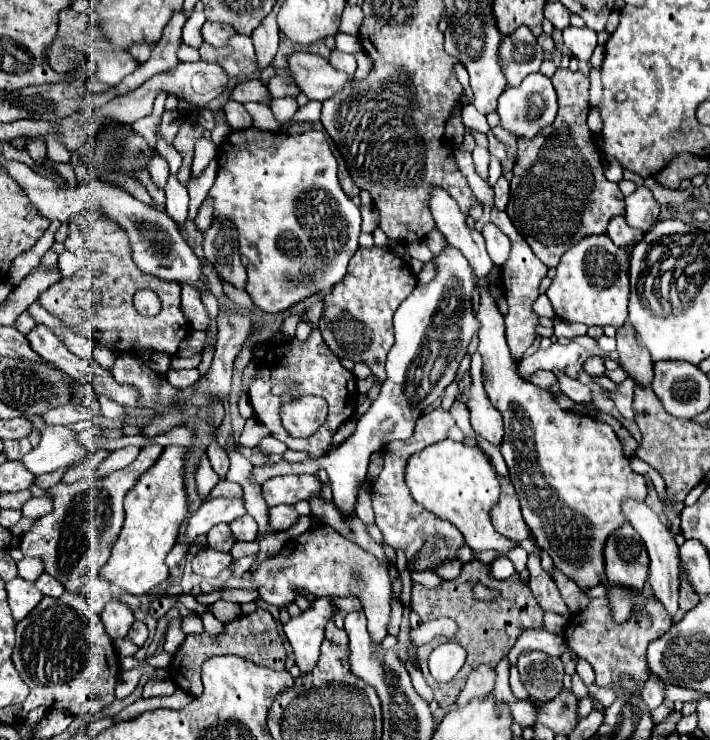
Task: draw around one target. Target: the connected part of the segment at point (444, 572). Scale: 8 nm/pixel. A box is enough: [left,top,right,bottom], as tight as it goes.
[436,560,463,579]

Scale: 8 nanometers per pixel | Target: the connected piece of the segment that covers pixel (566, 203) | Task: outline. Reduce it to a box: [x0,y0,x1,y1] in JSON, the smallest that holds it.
[507,68,625,268]

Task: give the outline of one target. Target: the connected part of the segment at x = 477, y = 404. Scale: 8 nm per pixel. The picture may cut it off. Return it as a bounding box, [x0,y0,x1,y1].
[469,352,503,446]

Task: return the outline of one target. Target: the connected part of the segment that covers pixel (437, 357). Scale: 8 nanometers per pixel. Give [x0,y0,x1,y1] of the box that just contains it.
[319,246,479,516]

